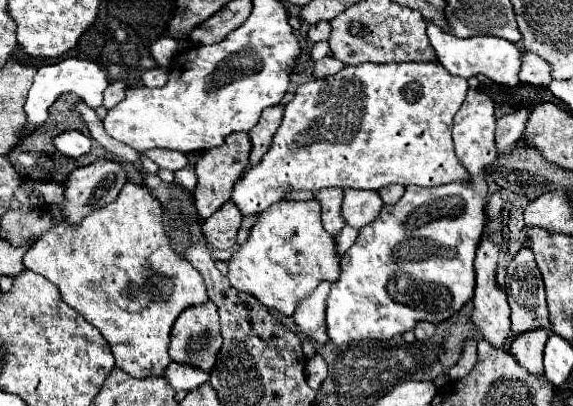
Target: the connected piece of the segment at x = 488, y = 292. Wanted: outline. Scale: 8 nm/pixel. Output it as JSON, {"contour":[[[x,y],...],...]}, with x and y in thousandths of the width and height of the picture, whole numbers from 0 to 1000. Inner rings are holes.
{"contour":[[[853,581],[839,586],[832,626],[829,626],[829,675],[832,675],[832,704],[829,704],[829,764],[825,764],[825,788],[836,798],[836,813],[843,818],[846,837],[857,842],[857,852],[892,867],[892,759],[885,744],[885,729],[874,709],[867,709],[864,700],[864,660],[867,660],[867,631],[871,631],[871,611],[867,601],[860,601],[860,591],[853,591]]]}

